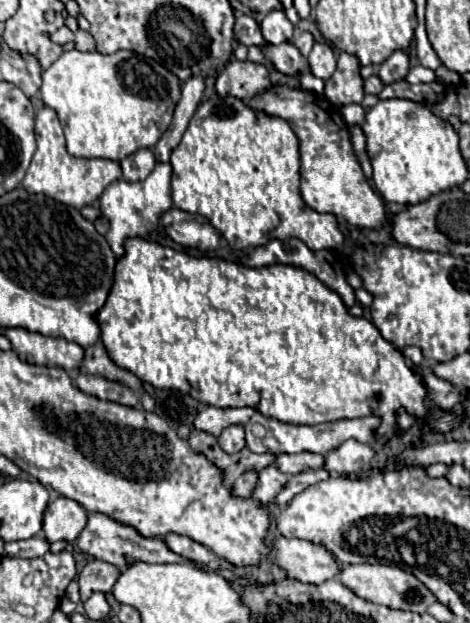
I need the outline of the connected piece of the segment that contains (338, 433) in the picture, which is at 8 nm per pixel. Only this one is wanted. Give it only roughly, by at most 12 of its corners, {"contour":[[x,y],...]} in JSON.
{"contour":[[260,412],[250,418],[248,446],[260,448],[250,426],[260,422],[280,452],[328,454],[356,438],[374,444],[374,416],[294,426]]}

